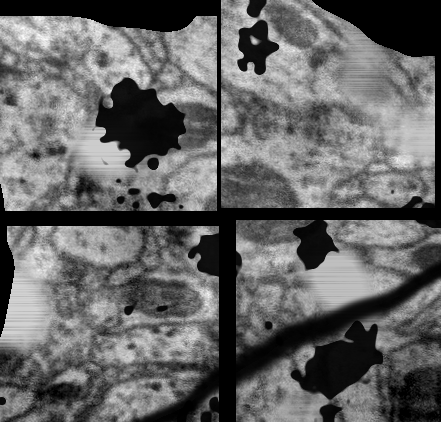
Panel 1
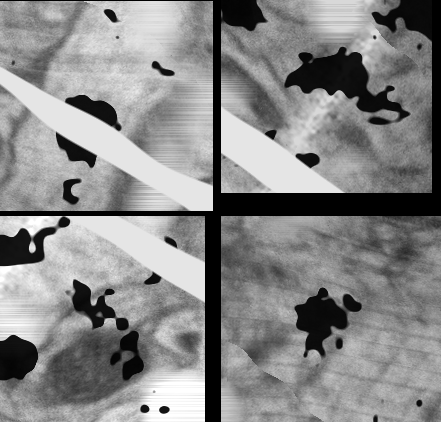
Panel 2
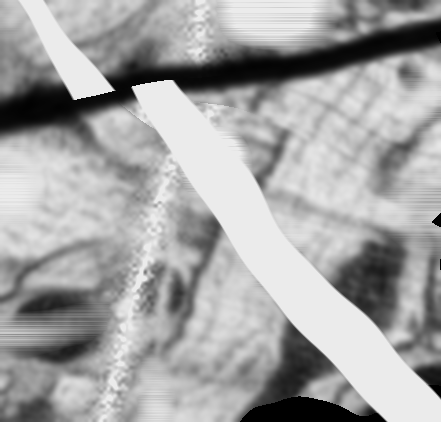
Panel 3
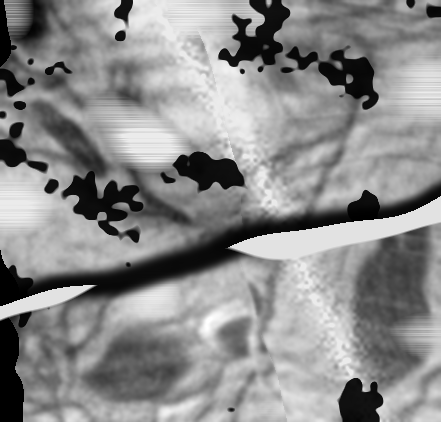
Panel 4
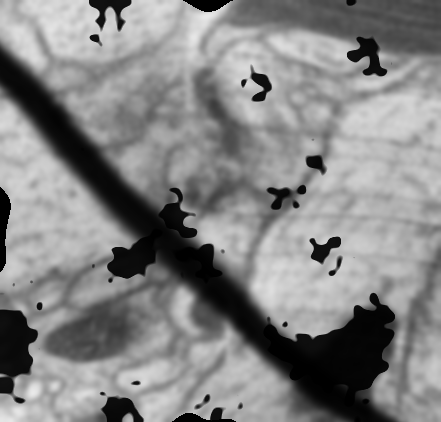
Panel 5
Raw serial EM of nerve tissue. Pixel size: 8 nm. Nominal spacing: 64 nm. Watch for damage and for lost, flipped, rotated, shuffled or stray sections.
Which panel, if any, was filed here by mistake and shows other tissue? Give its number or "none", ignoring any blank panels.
1

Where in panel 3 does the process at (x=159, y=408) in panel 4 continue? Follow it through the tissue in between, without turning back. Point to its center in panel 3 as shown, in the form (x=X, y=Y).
(x=72, y=392)

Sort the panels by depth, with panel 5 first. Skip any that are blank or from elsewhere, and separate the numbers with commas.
5, 4, 3, 2

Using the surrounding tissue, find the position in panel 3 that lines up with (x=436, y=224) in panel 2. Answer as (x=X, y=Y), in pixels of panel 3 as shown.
(x=412, y=3)

